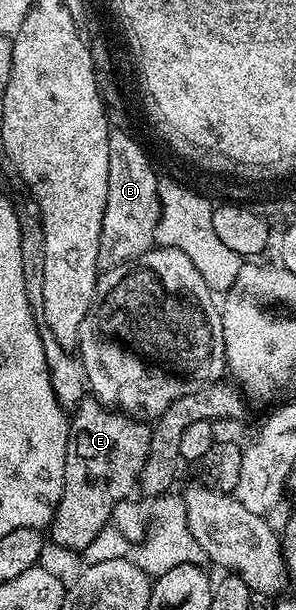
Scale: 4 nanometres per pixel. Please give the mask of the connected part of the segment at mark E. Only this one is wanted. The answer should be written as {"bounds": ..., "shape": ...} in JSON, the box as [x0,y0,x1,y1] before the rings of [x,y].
{"bounds":[48,399,151,550],"shape":[[[83,399],[73,410],[70,421],[70,442],[66,448],[64,463],[64,483],[62,497],[54,510],[54,520],[48,526],[49,540],[63,545],[66,549],[86,550],[103,528],[111,524],[113,509],[121,501],[127,500],[130,493],[142,480],[145,461],[148,459],[151,426],[145,420],[129,416],[107,407],[97,399]]]}

